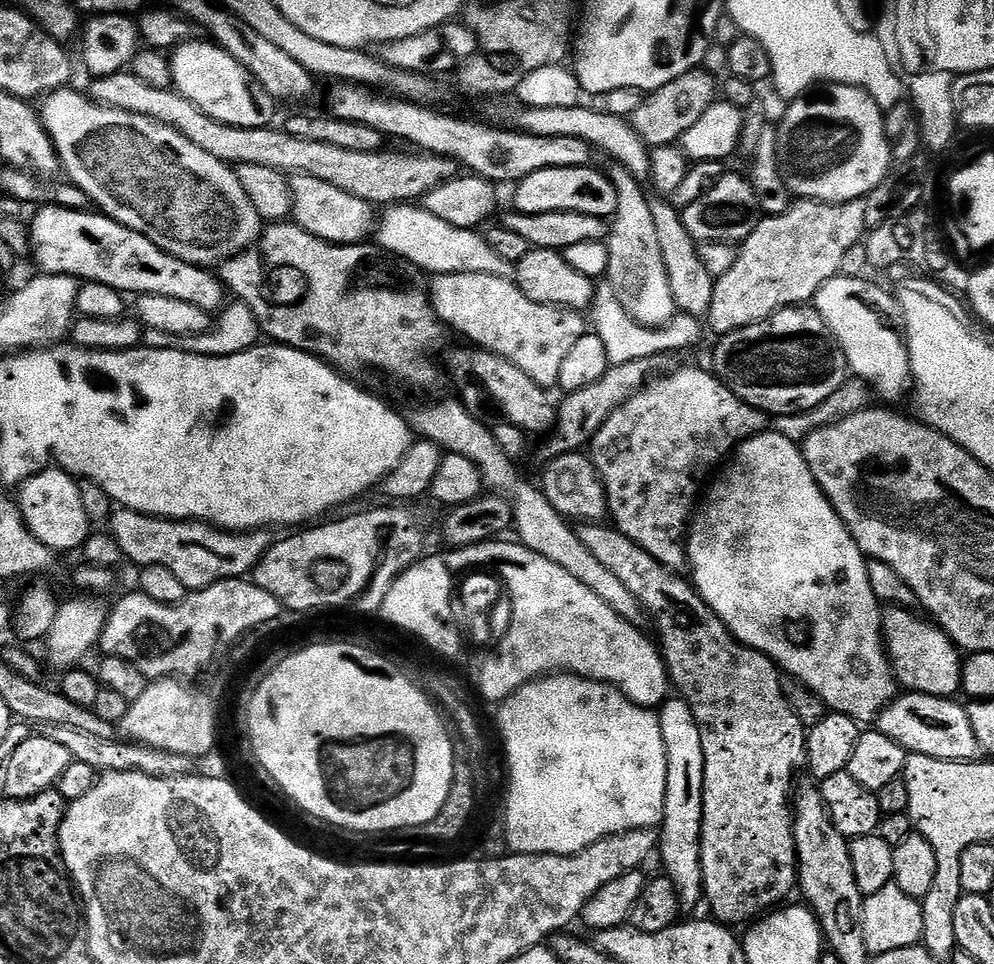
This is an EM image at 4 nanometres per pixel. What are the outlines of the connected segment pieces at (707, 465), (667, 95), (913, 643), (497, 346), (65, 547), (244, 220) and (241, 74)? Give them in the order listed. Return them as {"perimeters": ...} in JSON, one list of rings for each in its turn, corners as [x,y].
{"perimeters":[[[[679,368],[649,380],[644,389],[618,406],[618,410],[602,422],[590,445],[590,459],[604,487],[608,516],[616,531],[677,574],[683,573],[688,563],[686,541],[694,509],[702,496],[700,483],[713,475],[715,464],[723,465],[745,440],[760,435],[770,424],[765,413],[743,404],[711,371]]],[[[704,70],[687,72],[682,74],[682,78],[674,78],[674,82],[662,86],[657,92],[647,93],[630,118],[630,123],[639,136],[640,143],[647,145],[649,149],[661,148],[667,144],[675,145],[717,100],[717,81],[712,81]]],[[[894,606],[882,616],[882,645],[897,685],[908,692],[921,692],[927,696],[955,697],[955,692],[961,691],[961,649],[935,623],[919,620],[904,610]]],[[[469,272],[436,276],[430,284],[432,309],[441,325],[448,327],[449,324],[475,347],[510,361],[545,390],[555,389],[567,352],[578,343],[578,338],[586,335],[585,317],[568,308],[551,308],[530,302],[530,298],[526,298],[511,279],[504,279],[503,275]]],[[[49,466],[36,476],[31,476],[26,483],[19,485],[18,507],[24,515],[25,526],[32,531],[34,538],[42,542],[47,548],[51,548],[53,553],[72,552],[83,549],[90,535],[90,525],[86,518],[86,510],[82,510],[82,494],[79,483],[69,473],[59,466]]],[[[66,87],[61,88],[59,92],[51,93],[43,101],[43,104],[45,103],[44,108],[41,107],[39,109],[40,119],[43,120],[44,128],[52,139],[52,145],[60,159],[63,175],[71,183],[75,184],[77,188],[84,191],[88,195],[89,201],[103,215],[118,221],[122,226],[126,226],[146,238],[150,238],[150,242],[154,242],[154,246],[158,246],[166,254],[170,254],[187,264],[197,264],[200,268],[209,270],[215,269],[217,266],[227,262],[227,260],[232,260],[235,256],[242,254],[246,249],[253,247],[259,241],[262,235],[260,215],[258,210],[254,210],[254,204],[250,202],[250,198],[246,198],[246,192],[242,190],[242,184],[238,182],[235,171],[229,165],[218,158],[214,158],[214,154],[206,154],[206,150],[198,150],[198,146],[194,146],[194,142],[190,142],[170,126],[154,122],[149,116],[139,116],[133,112],[123,112],[117,108],[105,108],[103,104],[96,103],[95,100],[89,98],[85,93],[84,97],[82,93],[72,91],[71,87]]],[[[193,38],[186,44],[180,44],[171,53],[170,61],[175,91],[192,102],[194,106],[198,106],[198,110],[202,110],[202,114],[206,114],[211,120],[217,120],[226,126],[238,126],[239,128],[269,127],[273,123],[272,119],[276,116],[277,101],[273,100],[270,94],[261,91],[258,96],[260,99],[259,108],[256,105],[256,96],[252,93],[254,84],[248,75],[248,71],[242,66],[238,66],[238,62],[234,62],[234,58],[230,54],[226,54],[219,44],[205,42],[203,39],[200,41],[199,39]]]]}

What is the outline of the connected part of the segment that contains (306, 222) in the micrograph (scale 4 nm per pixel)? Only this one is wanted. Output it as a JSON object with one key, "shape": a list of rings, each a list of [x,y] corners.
{"shape":[[[296,174],[291,177],[290,180],[290,191],[292,194],[292,214],[291,219],[295,222],[295,224],[303,230],[306,234],[310,234],[314,238],[318,238],[319,240],[324,240],[327,244],[363,244],[369,238],[368,235],[373,235],[374,229],[378,224],[378,216],[375,212],[373,205],[367,204],[362,198],[354,198],[354,194],[346,194],[346,190],[338,190],[338,186],[330,186],[328,182],[322,182],[320,178],[314,178],[313,176],[305,176],[303,174]]]}

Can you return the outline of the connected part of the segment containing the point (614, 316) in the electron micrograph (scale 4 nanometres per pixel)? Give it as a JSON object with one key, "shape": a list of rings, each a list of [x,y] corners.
{"shape":[[[602,286],[597,289],[596,296],[588,311],[588,324],[593,335],[602,340],[606,348],[606,356],[610,366],[622,365],[625,362],[634,362],[639,358],[659,355],[676,354],[678,350],[686,350],[696,345],[700,340],[699,319],[683,314],[673,317],[670,323],[663,328],[641,328],[635,324],[622,306],[617,302],[612,289]]]}

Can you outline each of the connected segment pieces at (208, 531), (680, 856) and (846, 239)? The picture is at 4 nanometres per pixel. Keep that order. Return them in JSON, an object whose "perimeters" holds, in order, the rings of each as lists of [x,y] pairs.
{"perimeters":[[[[128,508],[113,511],[110,534],[116,539],[125,561],[133,560],[140,568],[166,566],[166,570],[170,570],[170,574],[174,574],[174,578],[178,578],[178,582],[182,582],[182,586],[188,592],[197,592],[206,586],[214,586],[214,582],[239,580],[247,577],[259,564],[262,557],[270,551],[274,543],[273,533],[268,530],[226,532],[213,528],[207,522],[161,520],[159,516],[144,516],[140,512],[132,512]]],[[[669,698],[658,709],[662,726],[662,742],[666,750],[666,802],[664,818],[658,828],[658,860],[664,863],[663,871],[680,894],[681,909],[688,910],[702,900],[700,870],[700,826],[702,820],[702,782],[704,781],[704,759],[702,738],[698,734],[698,722],[690,706],[679,698]]],[[[867,199],[845,204],[796,200],[781,216],[764,216],[739,245],[734,266],[715,281],[706,324],[722,337],[762,322],[783,308],[807,305],[823,284],[840,275],[842,258],[850,246],[865,239],[868,203]]]]}

